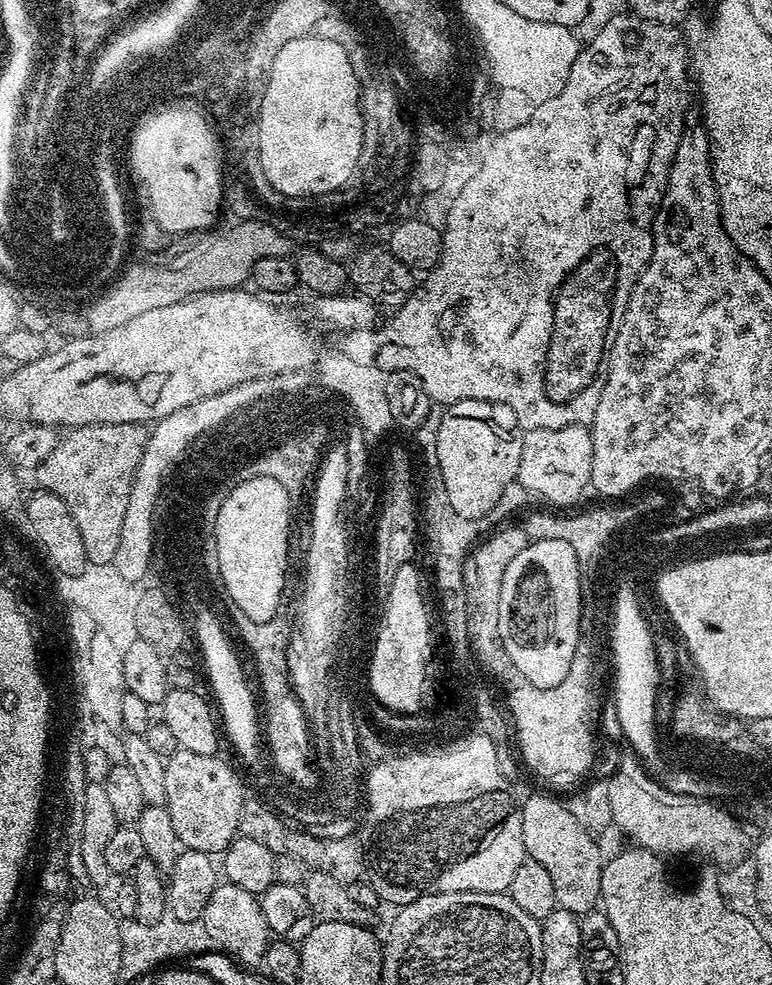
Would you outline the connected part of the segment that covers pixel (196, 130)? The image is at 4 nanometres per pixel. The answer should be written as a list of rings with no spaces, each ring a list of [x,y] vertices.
[[[161,106],[159,115],[148,116],[148,119],[140,125],[135,147],[137,172],[140,172],[140,176],[144,176],[144,184],[148,184],[148,192],[152,192],[152,204],[156,204],[156,212],[160,212],[160,221],[155,227],[161,233],[201,232],[216,224],[222,212],[220,199],[224,200],[226,196],[226,181],[224,182],[224,168],[220,165],[220,151],[222,145],[214,138],[209,117],[199,107],[189,111]]]

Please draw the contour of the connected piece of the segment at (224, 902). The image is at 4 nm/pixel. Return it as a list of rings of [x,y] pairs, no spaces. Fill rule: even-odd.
[[[227,882],[217,883],[204,911],[202,923],[209,932],[211,943],[220,952],[227,953],[232,960],[244,966],[259,965],[263,961],[270,943],[270,933],[266,926],[266,914],[262,914],[257,893],[247,892],[242,890],[242,886]]]

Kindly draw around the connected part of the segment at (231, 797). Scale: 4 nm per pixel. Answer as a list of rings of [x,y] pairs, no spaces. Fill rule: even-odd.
[[[183,750],[165,763],[166,803],[174,832],[185,849],[222,854],[237,839],[246,797],[240,776],[219,755],[207,756]]]

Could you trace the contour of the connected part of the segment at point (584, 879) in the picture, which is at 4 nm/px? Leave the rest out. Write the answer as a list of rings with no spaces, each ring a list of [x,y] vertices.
[[[548,794],[532,800],[527,812],[522,815],[522,842],[527,859],[538,862],[538,866],[549,872],[559,907],[577,914],[593,911],[597,907],[605,861],[598,846],[594,846],[594,838],[590,838],[590,834],[578,826],[574,814],[570,814],[567,803],[560,801],[559,804]]]

